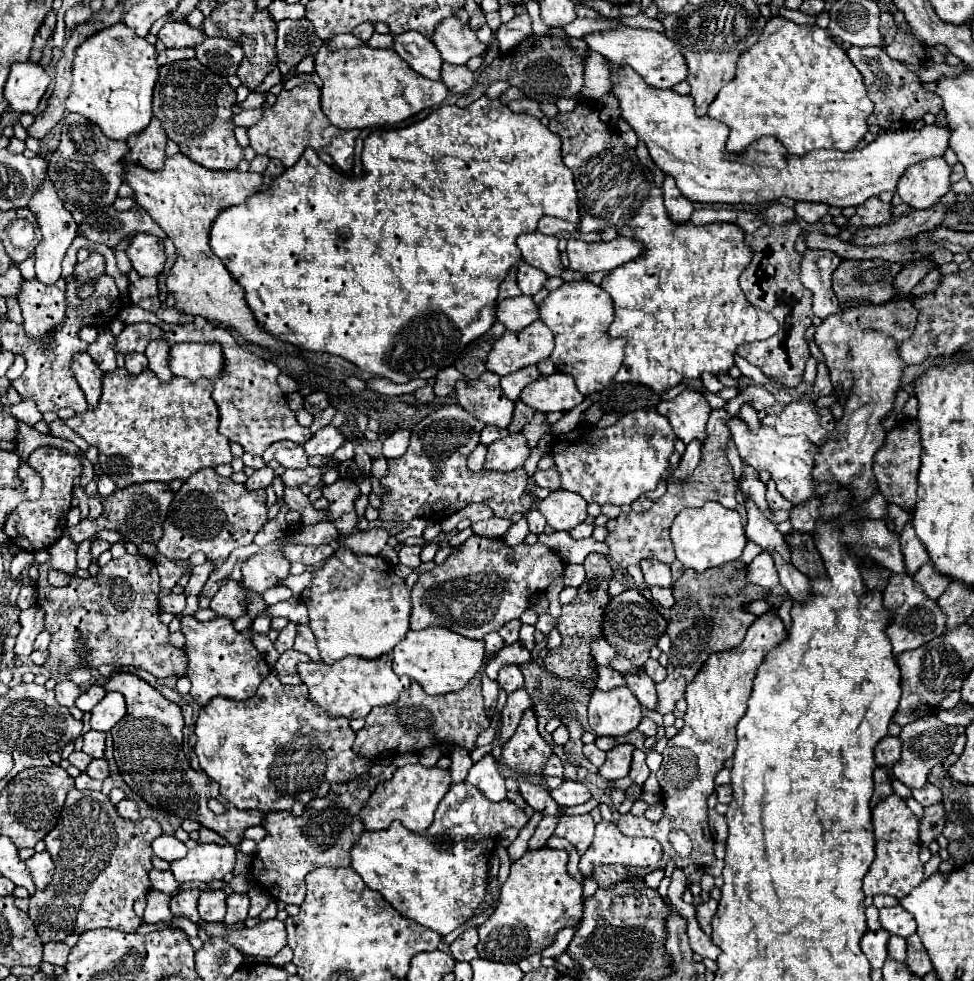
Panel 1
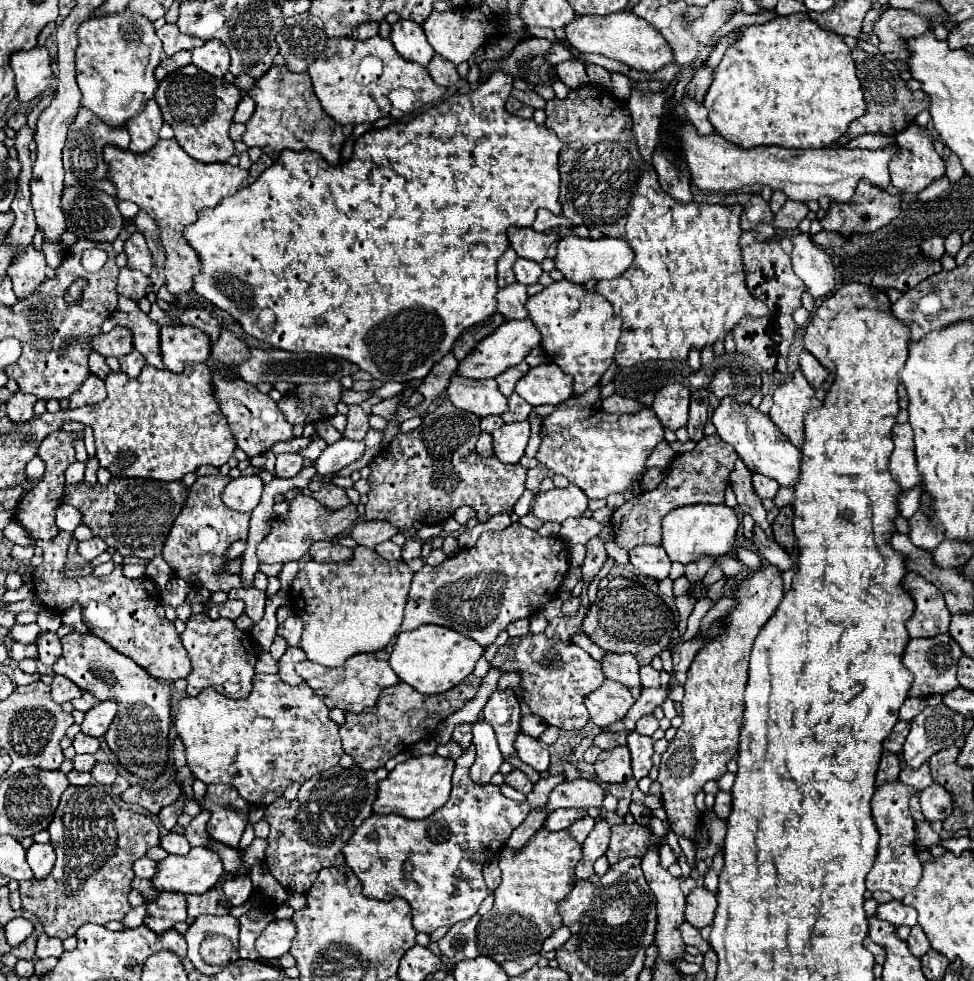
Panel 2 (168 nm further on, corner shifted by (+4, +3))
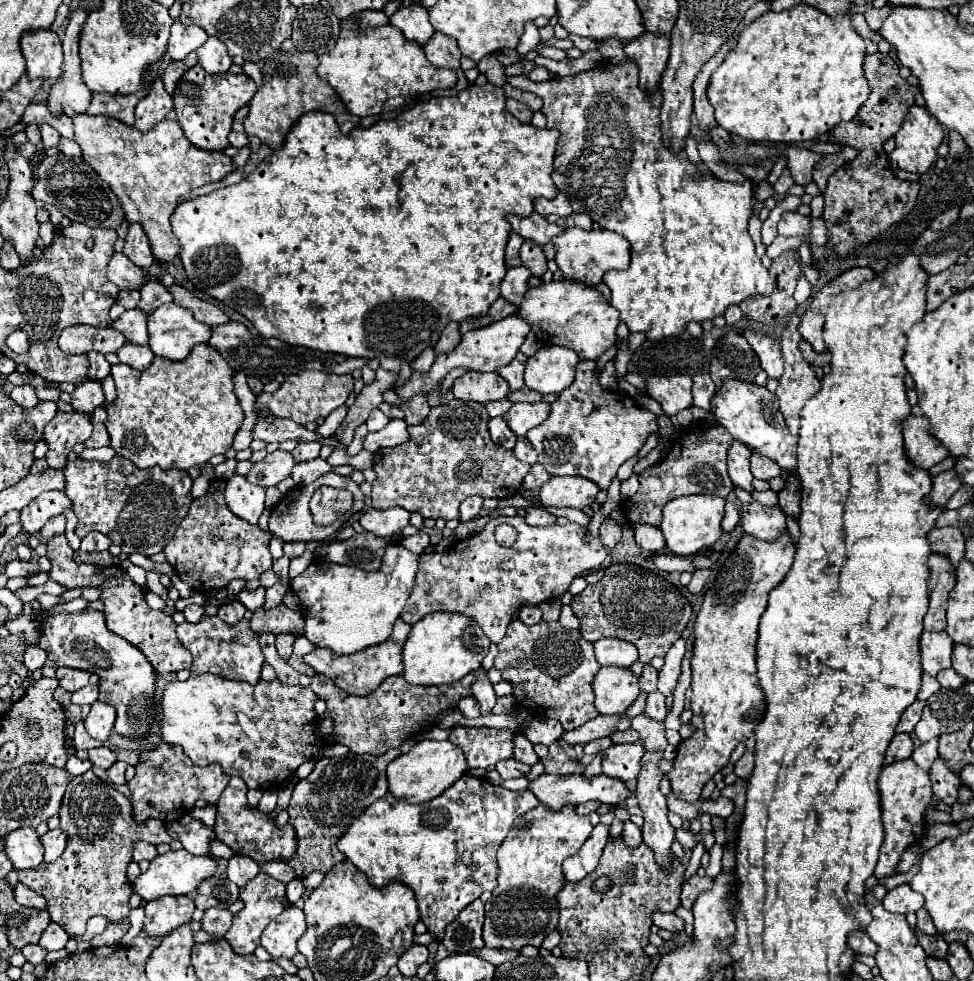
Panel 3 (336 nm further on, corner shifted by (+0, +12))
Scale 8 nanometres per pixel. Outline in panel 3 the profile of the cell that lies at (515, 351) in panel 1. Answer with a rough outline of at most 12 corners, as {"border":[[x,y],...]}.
{"border":[[519,314],[463,334],[395,392],[427,394],[453,368],[495,372],[515,358],[531,324]]}

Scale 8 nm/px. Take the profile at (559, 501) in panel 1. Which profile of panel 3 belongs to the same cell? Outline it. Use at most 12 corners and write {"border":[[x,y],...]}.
{"border":[[551,476],[539,490],[543,506],[587,508],[599,486],[579,476]]}

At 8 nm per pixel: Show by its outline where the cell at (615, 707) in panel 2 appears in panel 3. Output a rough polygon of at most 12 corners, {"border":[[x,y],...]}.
{"border":[[603,666],[593,682],[599,714],[623,714],[639,696],[633,672]]}

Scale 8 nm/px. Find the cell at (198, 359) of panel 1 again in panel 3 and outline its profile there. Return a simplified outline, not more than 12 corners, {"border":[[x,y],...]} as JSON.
{"border":[[159,306],[149,322],[155,356],[185,360],[211,326],[189,308]]}

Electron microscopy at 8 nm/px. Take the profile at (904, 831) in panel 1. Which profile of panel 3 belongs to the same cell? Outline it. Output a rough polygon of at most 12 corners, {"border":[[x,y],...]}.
{"border":[[911,758],[879,774],[885,842],[875,878],[895,876],[923,836],[931,780]]}

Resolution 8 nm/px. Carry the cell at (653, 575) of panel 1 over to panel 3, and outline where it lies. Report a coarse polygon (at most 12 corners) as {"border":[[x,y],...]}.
{"border":[[639,524],[637,546],[649,554],[663,554],[663,534],[655,526]]}

